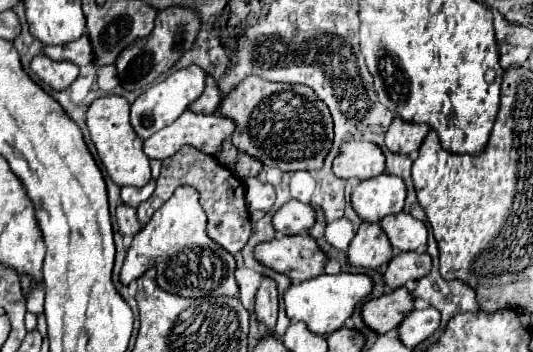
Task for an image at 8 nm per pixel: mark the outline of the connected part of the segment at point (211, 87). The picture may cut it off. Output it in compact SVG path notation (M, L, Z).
M206 76L204 94L190 108L196 114L216 114L220 108L220 102L222 102L222 92L220 92L216 80L212 80L212 76Z

